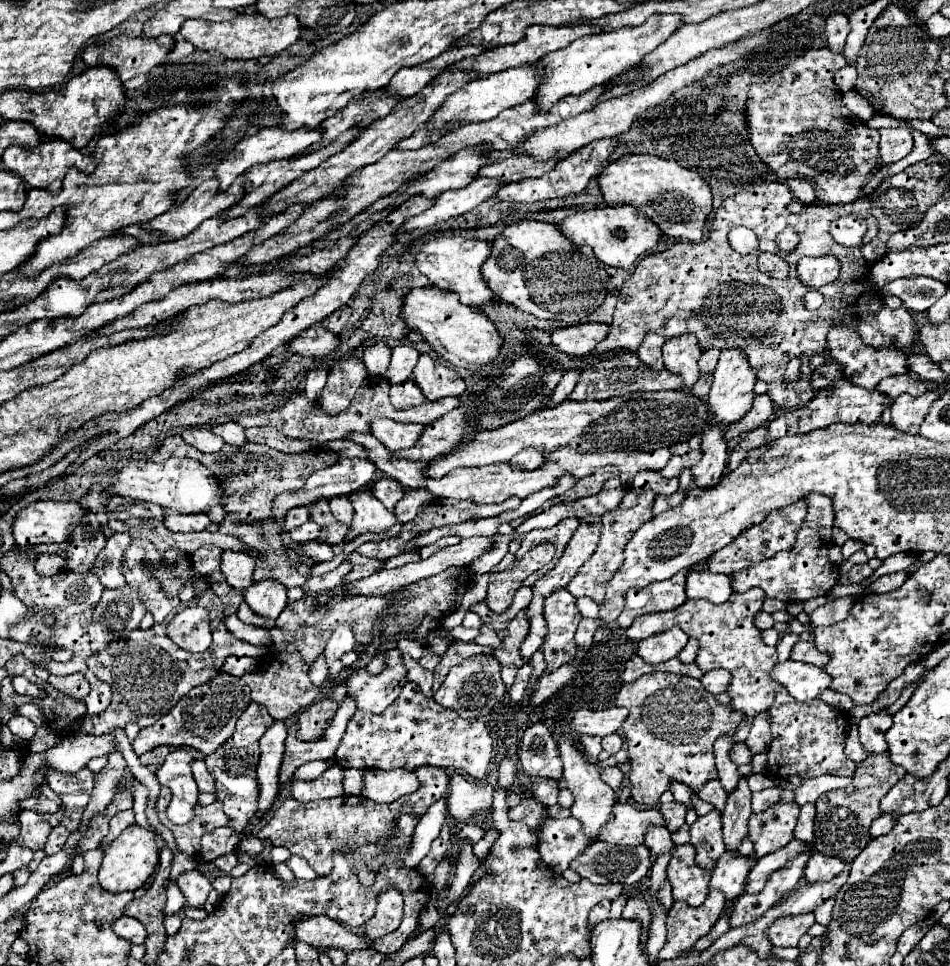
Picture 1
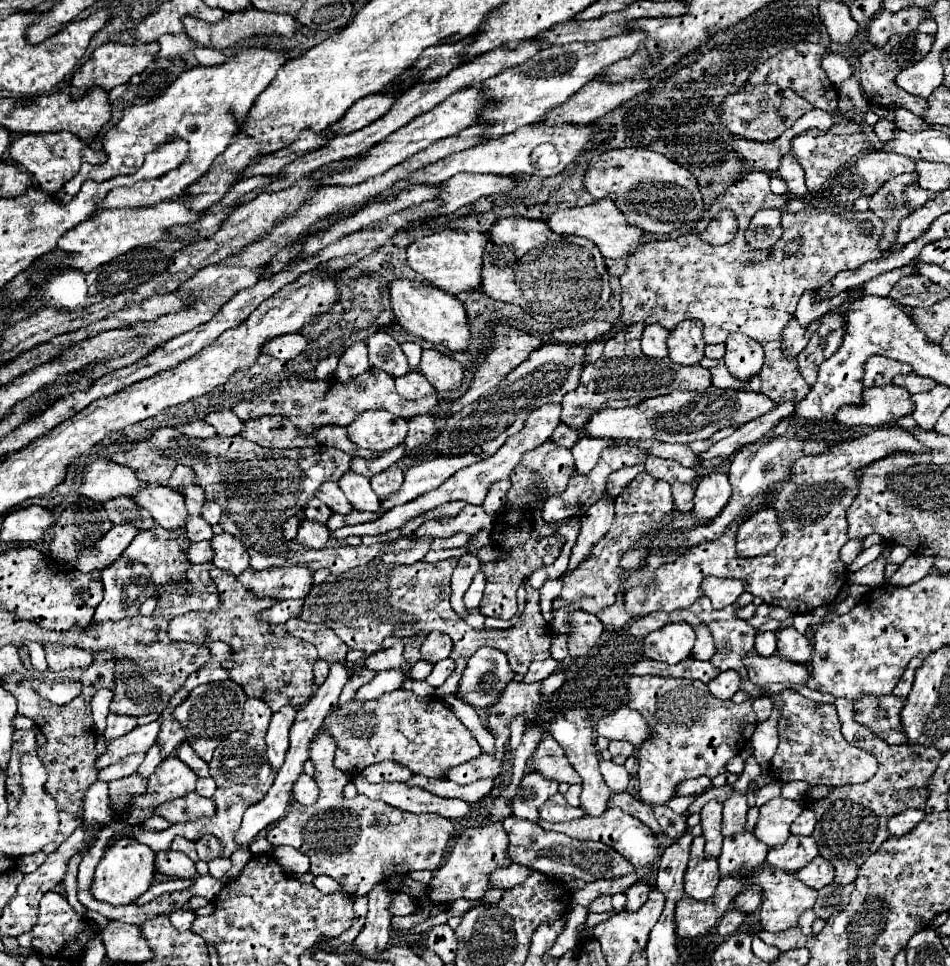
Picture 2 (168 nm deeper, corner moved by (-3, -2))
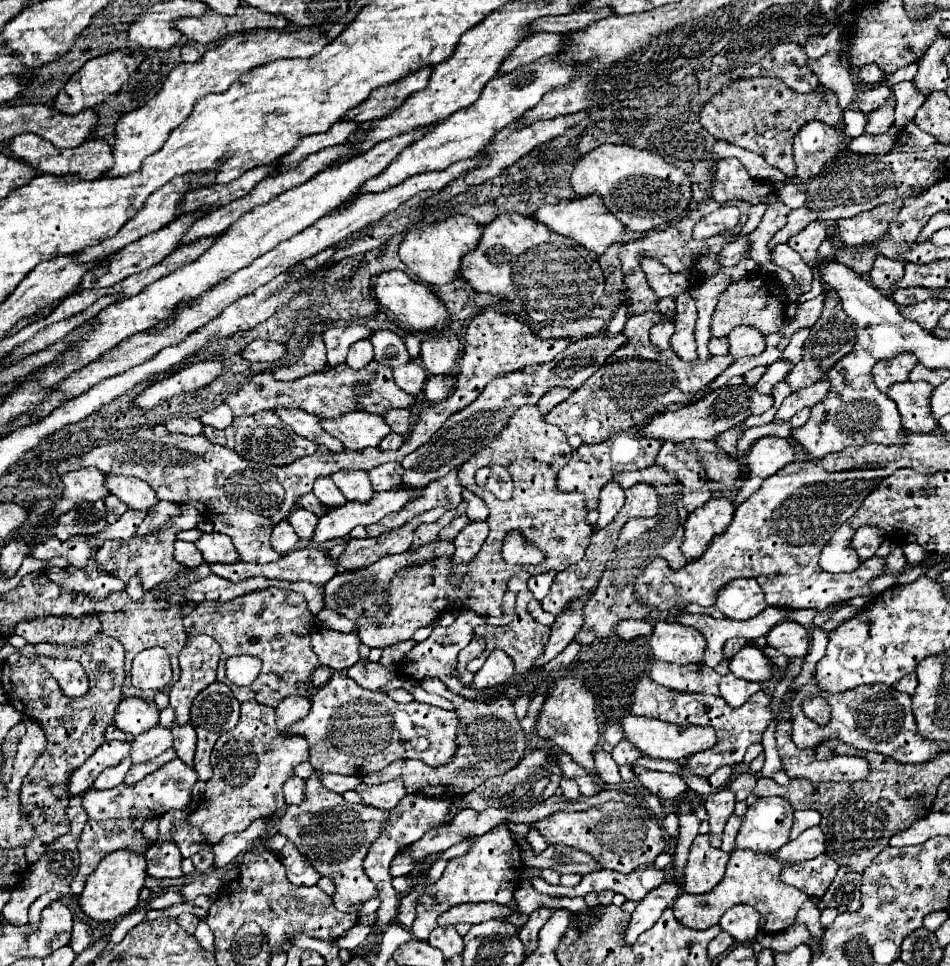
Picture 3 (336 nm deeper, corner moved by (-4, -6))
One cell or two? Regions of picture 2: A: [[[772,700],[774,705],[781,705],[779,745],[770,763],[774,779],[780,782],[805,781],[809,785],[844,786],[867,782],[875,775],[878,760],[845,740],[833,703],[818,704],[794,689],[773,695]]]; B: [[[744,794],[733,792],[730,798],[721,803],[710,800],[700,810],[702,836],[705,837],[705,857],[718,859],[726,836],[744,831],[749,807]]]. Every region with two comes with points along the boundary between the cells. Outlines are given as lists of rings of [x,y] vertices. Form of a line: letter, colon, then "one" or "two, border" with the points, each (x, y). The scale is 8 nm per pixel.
A: one
B: two, border (723, 803), (720, 831), (724, 836)

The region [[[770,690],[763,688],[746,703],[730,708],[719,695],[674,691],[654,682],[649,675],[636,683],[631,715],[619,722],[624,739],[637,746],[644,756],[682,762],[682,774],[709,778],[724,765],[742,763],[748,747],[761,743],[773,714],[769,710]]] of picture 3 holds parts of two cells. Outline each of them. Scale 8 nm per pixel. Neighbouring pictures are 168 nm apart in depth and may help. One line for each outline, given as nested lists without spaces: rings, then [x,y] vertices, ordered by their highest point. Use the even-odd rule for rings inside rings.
[[[647,674],[636,683],[631,715],[655,718],[661,722],[681,726],[694,725],[712,728],[715,731],[717,743],[681,761],[682,774],[695,774],[696,777],[709,778],[712,773],[724,765],[733,767],[742,763],[748,747],[751,744],[761,743],[763,734],[773,717],[769,705],[770,690],[766,687],[750,696],[742,706],[730,708],[719,695],[674,691],[672,688],[657,684]]]
[[[625,716],[619,722],[619,728],[623,731],[624,739],[637,746],[642,755],[656,759],[661,758],[661,760],[680,762],[685,757],[695,755],[696,752],[705,751],[717,743],[717,737],[712,728],[694,725],[681,726],[643,716]]]

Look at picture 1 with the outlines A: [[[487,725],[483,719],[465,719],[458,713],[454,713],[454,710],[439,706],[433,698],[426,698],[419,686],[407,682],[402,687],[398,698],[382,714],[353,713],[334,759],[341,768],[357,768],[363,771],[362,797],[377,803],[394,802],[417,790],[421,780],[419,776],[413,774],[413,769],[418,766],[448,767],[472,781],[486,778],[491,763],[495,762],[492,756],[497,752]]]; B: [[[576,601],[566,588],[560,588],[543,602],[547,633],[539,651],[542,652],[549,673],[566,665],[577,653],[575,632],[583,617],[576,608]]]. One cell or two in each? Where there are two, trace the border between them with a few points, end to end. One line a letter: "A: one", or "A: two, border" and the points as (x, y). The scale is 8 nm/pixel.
A: two, border (363, 771), (369, 767), (387, 770), (405, 768), (412, 771)
B: one

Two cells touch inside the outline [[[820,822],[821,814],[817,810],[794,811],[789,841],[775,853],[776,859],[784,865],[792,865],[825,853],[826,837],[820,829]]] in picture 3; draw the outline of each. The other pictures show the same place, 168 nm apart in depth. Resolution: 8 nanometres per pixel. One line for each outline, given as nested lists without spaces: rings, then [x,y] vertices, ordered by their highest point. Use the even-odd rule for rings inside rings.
[[[804,809],[794,811],[793,814],[793,826],[790,831],[789,839],[795,839],[804,832],[809,830],[813,826],[818,826],[821,822],[821,814],[817,810]]]
[[[813,826],[804,830],[798,838],[789,839],[786,844],[775,853],[776,859],[784,865],[800,864],[802,861],[813,860],[825,853],[825,833],[820,826]]]

